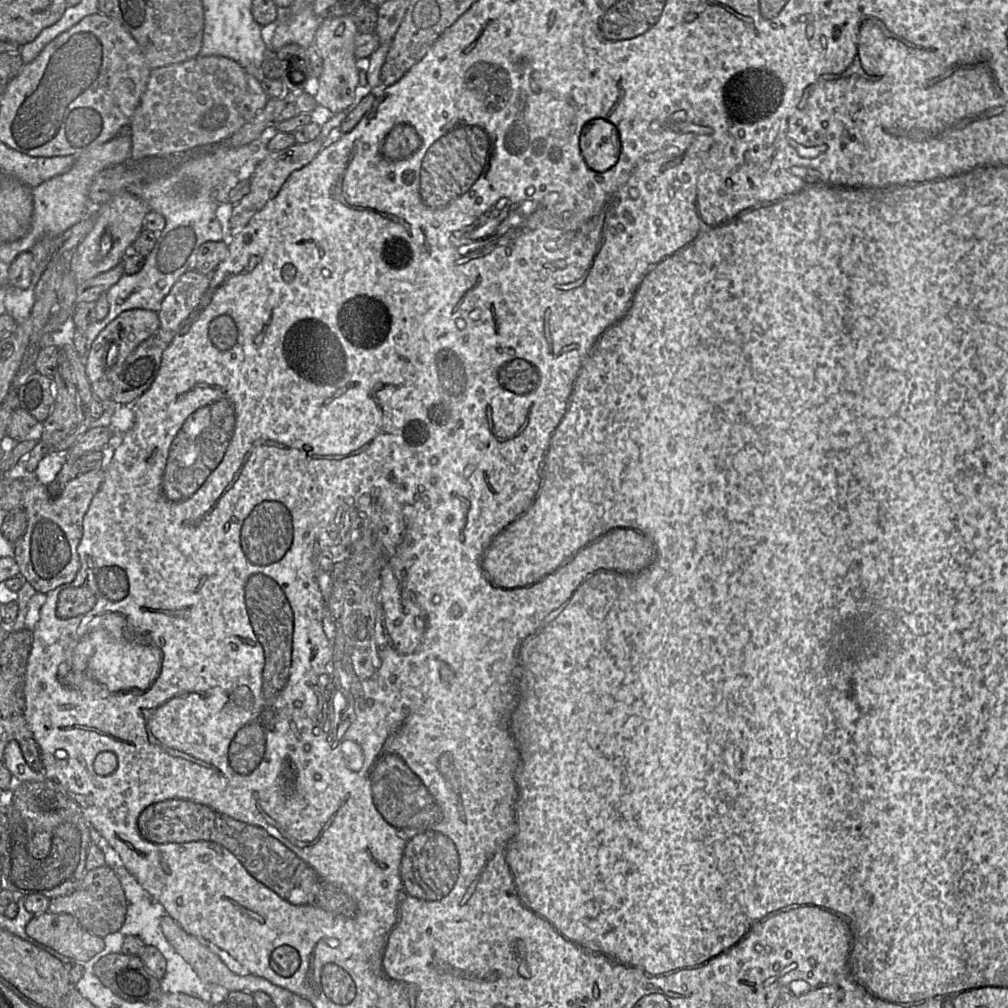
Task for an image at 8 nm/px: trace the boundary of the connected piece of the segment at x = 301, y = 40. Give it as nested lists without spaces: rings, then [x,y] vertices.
[[[313,6],[307,7],[299,15],[290,15],[290,7],[278,8],[276,28],[269,50],[277,51],[287,44],[297,44],[305,49],[314,46],[320,22]]]

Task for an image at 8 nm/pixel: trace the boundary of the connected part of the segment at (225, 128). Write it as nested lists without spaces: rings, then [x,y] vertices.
[[[197,55],[181,63],[152,69],[129,123],[132,129],[131,161],[218,145],[251,121],[265,107],[268,99],[257,79],[247,74],[237,62],[223,56]]]

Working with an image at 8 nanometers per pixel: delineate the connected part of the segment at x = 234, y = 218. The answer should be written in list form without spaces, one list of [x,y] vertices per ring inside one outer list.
[[[319,138],[308,143],[295,143],[294,145],[279,151],[267,152],[257,163],[253,174],[249,180],[249,192],[232,207],[230,225],[232,233],[243,229],[250,219],[260,211],[268,201],[273,199],[287,178],[294,171],[299,170],[309,164],[323,149],[323,144]]]

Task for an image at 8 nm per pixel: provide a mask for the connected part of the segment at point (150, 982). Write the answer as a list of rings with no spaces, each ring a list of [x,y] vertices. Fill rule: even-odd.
[[[110,953],[101,957],[94,964],[93,970],[105,987],[129,1002],[153,1003],[163,993],[160,980],[148,971],[139,956]]]

